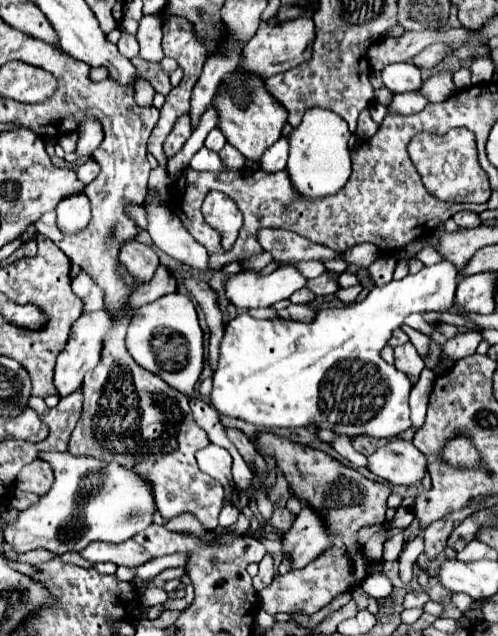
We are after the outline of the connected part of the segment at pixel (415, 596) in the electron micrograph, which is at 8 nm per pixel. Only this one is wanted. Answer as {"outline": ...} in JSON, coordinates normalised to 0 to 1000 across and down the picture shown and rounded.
{"outline":[[[837,926],[837,929],[825,929],[825,932],[813,936],[809,951],[813,951],[813,958],[825,958],[825,954],[849,954],[857,945],[865,945],[865,939],[857,936],[857,929]]]}

